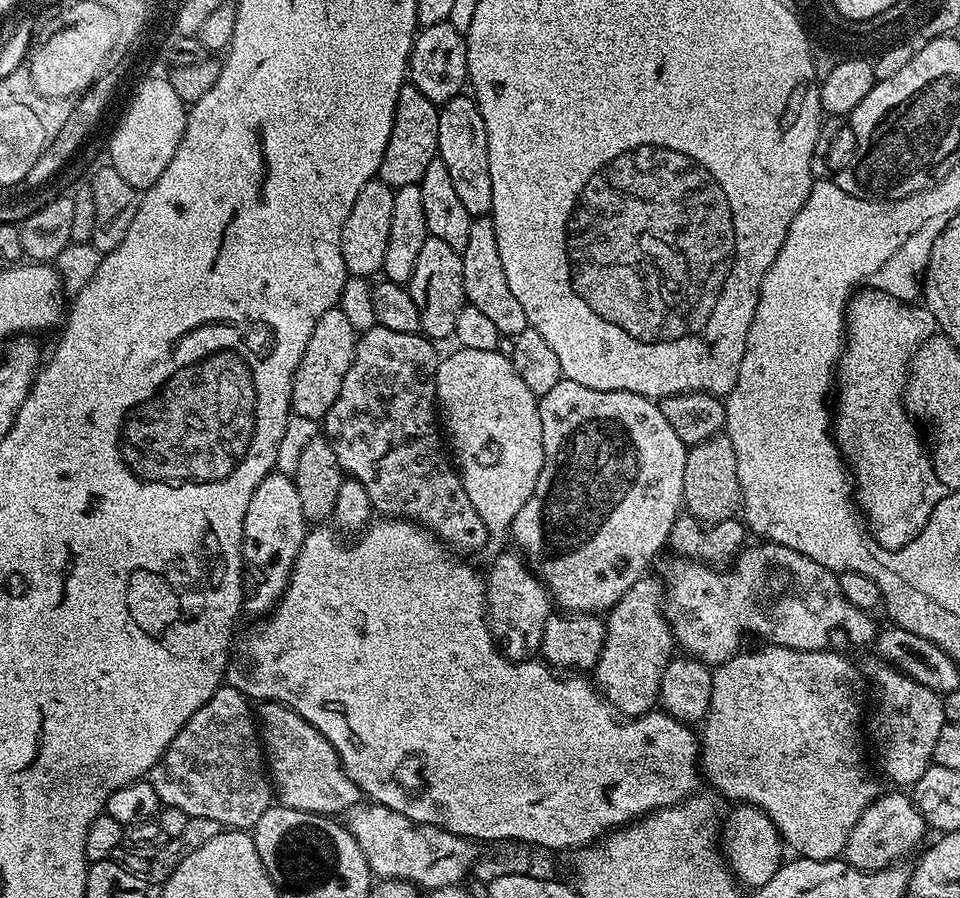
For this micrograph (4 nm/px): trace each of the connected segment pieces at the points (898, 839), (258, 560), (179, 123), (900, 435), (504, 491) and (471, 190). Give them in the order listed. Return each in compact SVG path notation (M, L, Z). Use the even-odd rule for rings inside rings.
M892 790L896 792L885 791L876 797L870 806L866 806L866 810L862 810L862 818L858 818L858 822L854 822L854 830L850 830L850 838L846 842L842 853L843 859L852 864L856 868L861 868L869 872L870 870L882 870L888 868L891 864L897 863L926 833L926 825L922 814L914 806L911 795L902 793L900 790Z
M274 470L262 478L250 497L250 506L246 506L246 518L242 522L242 554L245 569L250 570L246 576L246 595L242 605L247 615L249 612L256 616L252 618L267 617L279 604L309 531L310 525L302 514L298 490L291 475Z
M152 76L142 81L133 92L131 90L130 98L131 94L132 101L108 140L108 156L112 159L109 160L111 168L118 170L125 182L143 190L154 186L162 170L170 166L170 158L174 158L174 150L178 150L178 142L182 142L188 113L181 90L175 89L164 76Z
M853 298L848 301L848 306L844 310L846 354L842 365L842 390L837 394L836 434L838 436L838 448L850 473L850 479L855 486L854 499L856 501L856 507L866 519L871 537L879 544L879 548L886 550L886 554L906 552L908 546L912 546L916 535L927 532L928 530L934 530L935 523L938 519L936 507L944 506L944 504L938 504L938 497L943 494L943 489L940 488L939 482L936 481L936 475L933 475L932 459L927 457L926 453L922 451L922 441L919 438L920 432L916 428L915 421L907 417L904 408L900 405L900 386L905 381L905 365L909 363L912 347L918 343L916 327L919 324L929 323L929 320L930 318L925 312L922 314L914 314L907 308L901 308L899 301L886 302L885 300L871 301L868 298Z
M461 347L455 351L445 360L443 357L436 366L436 403L442 417L442 428L466 490L466 498L470 498L474 510L478 510L478 518L482 518L488 533L508 534L512 531L514 518L518 518L518 510L522 510L522 506L526 506L526 498L534 494L534 482L538 482L544 461L538 397L532 393L530 386L526 386L526 382L522 382L522 378L518 378L518 370L514 370L511 359L499 352Z
M461 94L450 98L450 102L439 105L438 118L438 159L446 166L451 182L462 206L472 217L487 216L491 213L494 202L494 186L490 186L490 158L488 157L488 143L486 142L486 122L482 122L482 114L478 110L475 99L471 95Z

